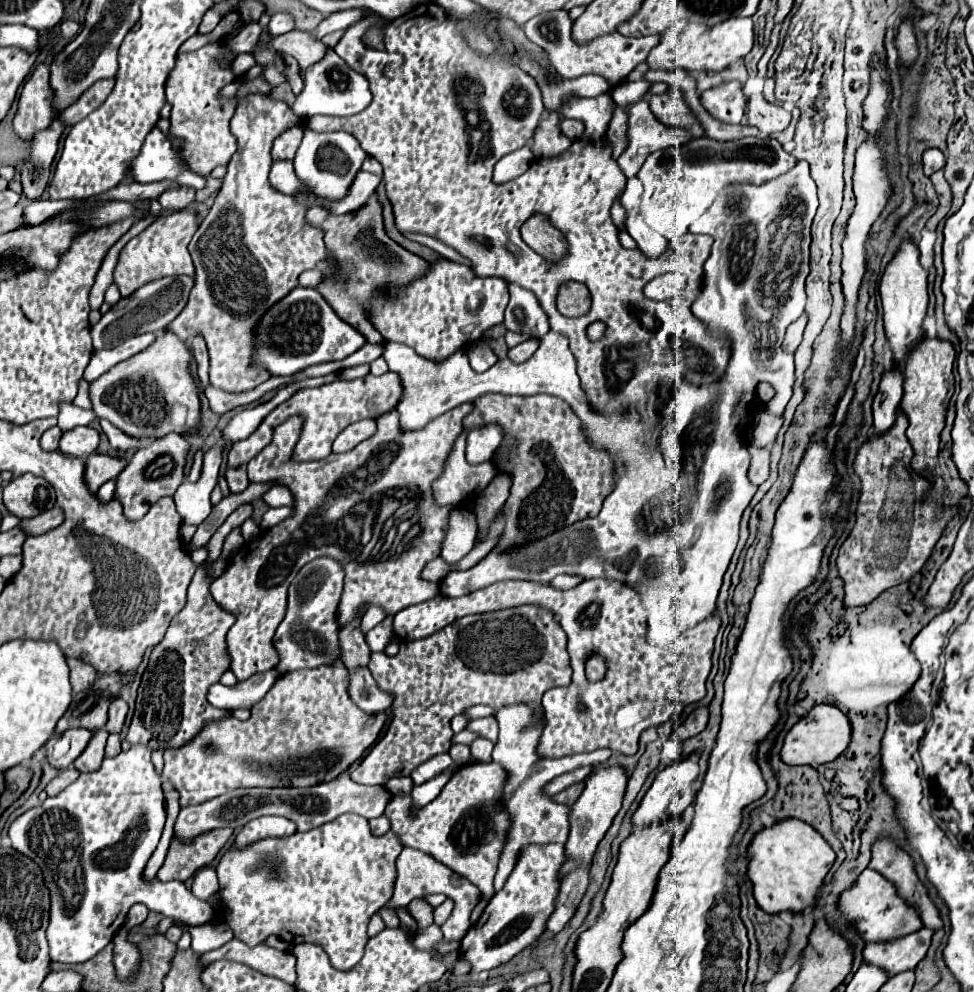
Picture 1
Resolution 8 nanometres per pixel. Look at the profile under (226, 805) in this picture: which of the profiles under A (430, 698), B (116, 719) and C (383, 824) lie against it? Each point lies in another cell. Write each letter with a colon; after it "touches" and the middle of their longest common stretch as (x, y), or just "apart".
A: touches (364, 784)
B: apart
C: touches (376, 816)

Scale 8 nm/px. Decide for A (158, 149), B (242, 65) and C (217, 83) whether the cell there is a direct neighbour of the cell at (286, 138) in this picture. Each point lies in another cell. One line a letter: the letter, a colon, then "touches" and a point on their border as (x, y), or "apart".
A: apart
B: apart
C: apart

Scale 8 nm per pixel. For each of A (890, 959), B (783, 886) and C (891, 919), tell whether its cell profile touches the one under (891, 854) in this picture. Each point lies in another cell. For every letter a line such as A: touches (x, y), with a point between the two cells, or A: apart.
A: touches (928, 927)
B: apart
C: touches (898, 892)

